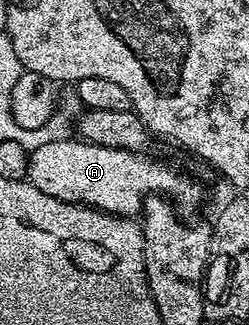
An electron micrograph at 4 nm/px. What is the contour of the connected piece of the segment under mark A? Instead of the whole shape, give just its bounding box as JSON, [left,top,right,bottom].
[26,138,202,218]

